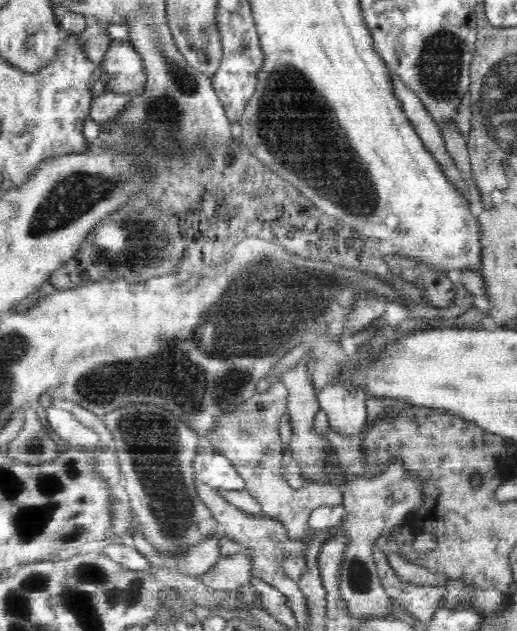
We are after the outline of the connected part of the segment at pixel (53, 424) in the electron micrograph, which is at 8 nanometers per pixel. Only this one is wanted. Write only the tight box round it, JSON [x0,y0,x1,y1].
[47,403,98,451]

